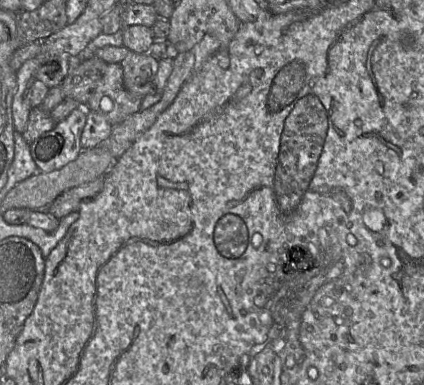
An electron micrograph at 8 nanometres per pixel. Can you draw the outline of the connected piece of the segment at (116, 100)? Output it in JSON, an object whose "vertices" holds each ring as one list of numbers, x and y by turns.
{"vertices":[[120,63,108,64,105,73,86,103,81,105,86,111,102,115,111,125,115,126,141,109,142,97,129,93,123,84,123,69]]}

